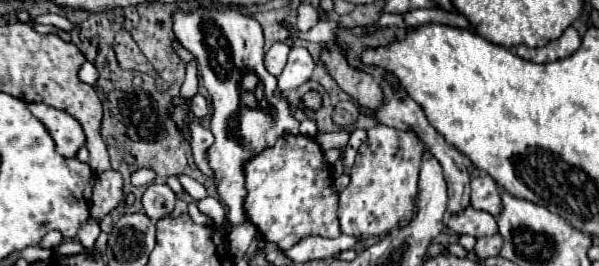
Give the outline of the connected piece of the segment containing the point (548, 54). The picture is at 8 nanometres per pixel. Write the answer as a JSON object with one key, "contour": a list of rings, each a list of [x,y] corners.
{"contour":[[[569,26],[561,38],[549,42],[543,48],[529,48],[529,46],[517,46],[517,54],[525,60],[537,62],[537,64],[545,64],[545,62],[555,62],[559,58],[567,58],[571,56],[581,44],[581,38],[577,34],[577,30],[573,26]]]}

